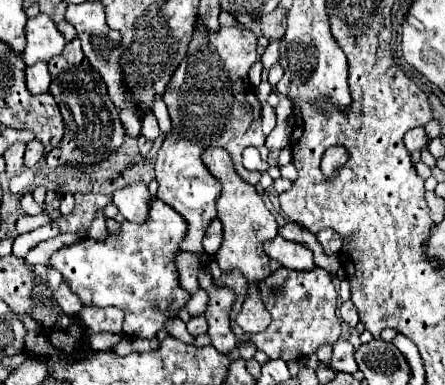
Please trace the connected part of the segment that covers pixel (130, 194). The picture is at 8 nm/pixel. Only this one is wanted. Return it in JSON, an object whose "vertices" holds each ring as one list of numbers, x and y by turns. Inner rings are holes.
{"vertices":[[131,184,113,192,113,204,129,222,145,222,149,216,149,198,153,198,145,184]]}

